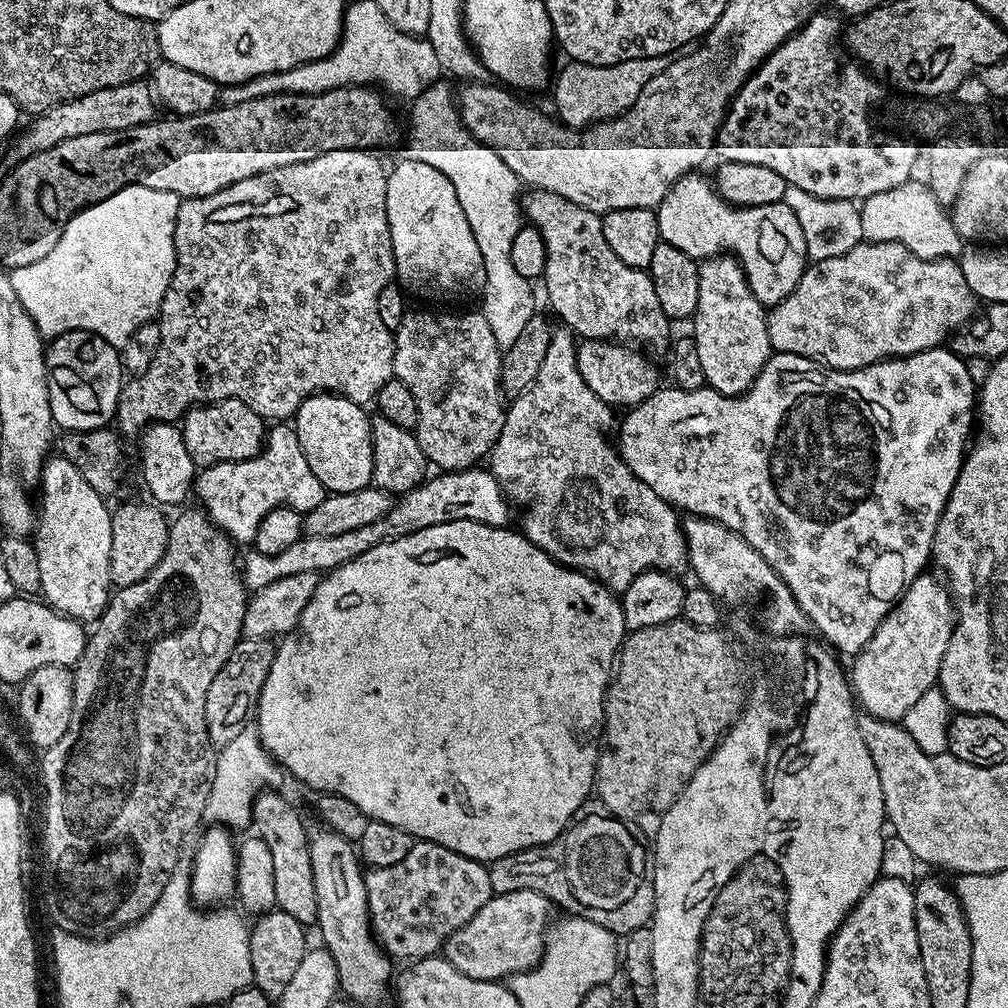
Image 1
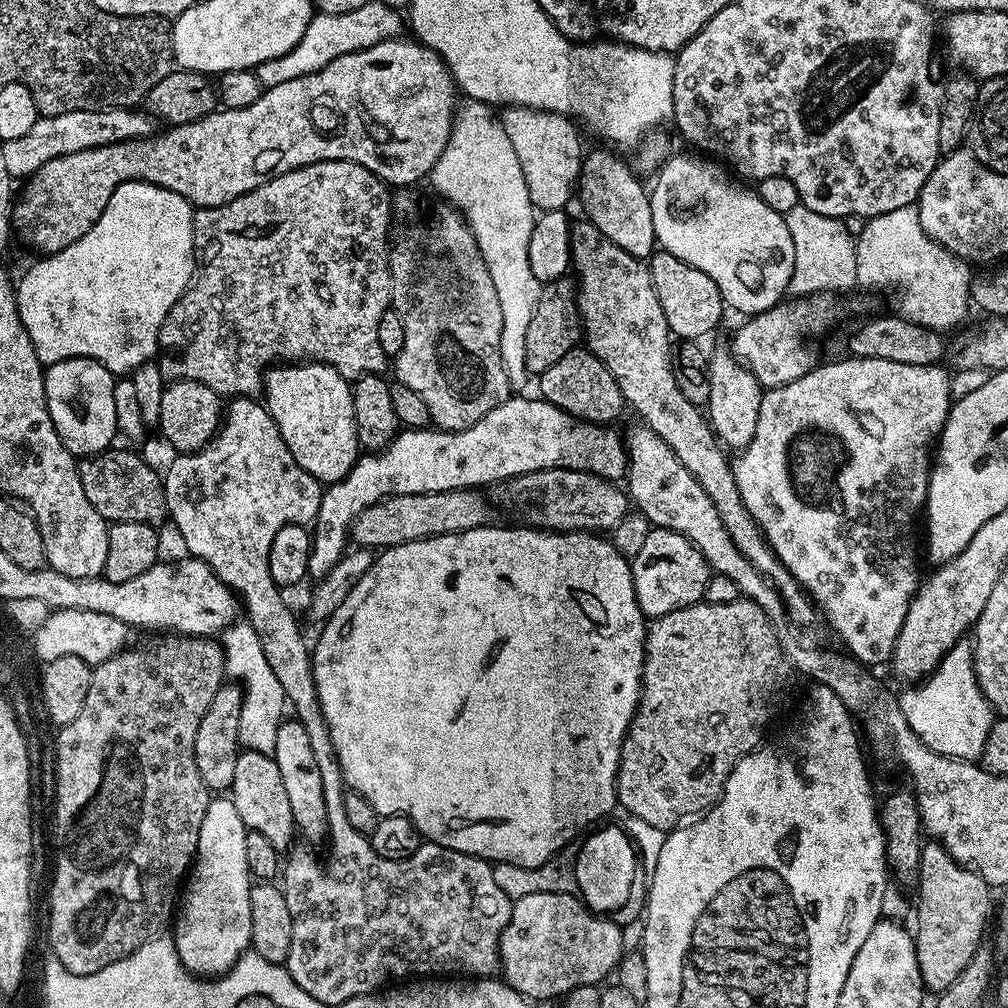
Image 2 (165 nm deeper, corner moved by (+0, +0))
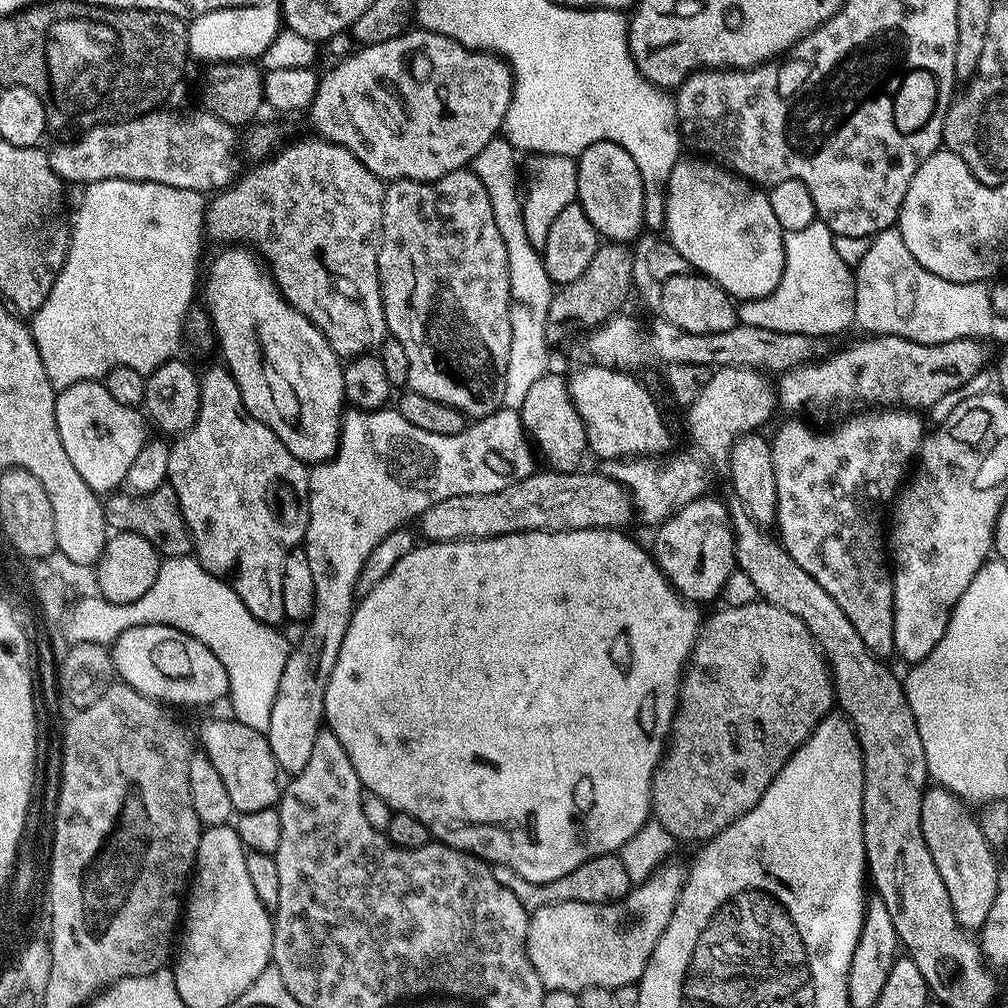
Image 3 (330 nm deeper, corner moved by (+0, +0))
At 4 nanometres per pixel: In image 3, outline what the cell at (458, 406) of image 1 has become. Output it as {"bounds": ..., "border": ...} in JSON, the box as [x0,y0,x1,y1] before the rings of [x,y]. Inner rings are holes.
{"bounds":[378,168,512,418],"border":[[[460,168],[456,172],[446,174],[437,180],[393,180],[384,189],[384,205],[382,206],[382,222],[380,223],[380,234],[378,237],[378,274],[380,275],[380,293],[384,303],[384,317],[388,323],[388,330],[391,335],[406,346],[406,358],[410,358],[410,374],[408,375],[407,387],[418,394],[426,394],[426,398],[434,398],[438,402],[446,402],[446,406],[454,406],[459,412],[464,413],[468,418],[479,418],[488,416],[502,405],[502,390],[506,386],[506,362],[510,362],[510,306],[512,305],[512,295],[510,294],[510,270],[506,262],[506,242],[502,240],[502,235],[498,232],[495,225],[494,210],[491,209],[490,196],[486,192],[486,187],[482,184],[479,177],[468,168]]]}

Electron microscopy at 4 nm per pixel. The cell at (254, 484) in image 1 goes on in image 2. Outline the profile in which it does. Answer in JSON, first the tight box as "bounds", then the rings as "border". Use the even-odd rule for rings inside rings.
{"bounds":[162,396,514,1006],"border":[[[238,396],[227,401],[226,411],[222,416],[222,423],[216,435],[209,440],[207,446],[200,448],[196,452],[185,452],[173,455],[173,457],[172,465],[166,470],[163,469],[162,472],[164,507],[167,515],[170,517],[170,520],[176,523],[176,528],[180,531],[180,536],[184,539],[185,546],[188,547],[187,555],[206,562],[214,570],[214,574],[218,574],[218,578],[222,578],[224,585],[236,593],[243,611],[246,613],[246,622],[258,634],[258,642],[262,642],[262,650],[266,653],[266,662],[270,662],[270,670],[274,670],[274,674],[282,686],[285,701],[290,705],[291,711],[292,708],[296,711],[293,712],[294,718],[302,722],[302,726],[306,729],[306,735],[310,737],[310,746],[314,750],[314,759],[318,762],[318,770],[322,773],[322,798],[326,798],[326,818],[328,819],[328,834],[326,837],[328,861],[325,864],[320,864],[319,858],[312,853],[315,851],[308,846],[303,846],[304,848],[299,848],[299,846],[289,848],[282,860],[282,877],[284,876],[282,887],[284,897],[286,898],[286,906],[290,910],[290,922],[292,923],[290,926],[290,954],[286,961],[290,978],[294,978],[294,982],[298,982],[298,986],[302,986],[302,990],[306,990],[306,994],[310,994],[310,998],[318,998],[318,1002],[322,1002],[325,1006],[332,1006],[332,1004],[342,1006],[350,998],[364,996],[367,992],[375,992],[391,985],[393,982],[404,982],[409,978],[495,977],[500,972],[500,935],[502,930],[506,930],[506,922],[510,922],[510,914],[512,913],[514,902],[509,896],[502,894],[501,888],[494,882],[493,865],[487,860],[479,860],[476,856],[462,854],[458,850],[450,850],[446,846],[431,842],[421,843],[420,848],[414,850],[414,854],[410,854],[410,858],[402,858],[401,860],[382,858],[382,854],[378,854],[378,850],[374,850],[371,839],[363,836],[358,830],[354,830],[354,826],[350,826],[350,821],[346,818],[346,806],[344,805],[346,785],[344,775],[340,769],[338,758],[334,754],[334,742],[330,742],[330,726],[326,726],[326,718],[322,714],[322,706],[318,702],[318,690],[314,686],[314,674],[312,673],[310,644],[309,641],[308,644],[304,641],[304,636],[300,633],[300,624],[296,621],[295,614],[284,605],[285,593],[276,585],[274,578],[270,578],[270,545],[274,542],[274,534],[278,534],[278,530],[282,530],[282,526],[287,524],[303,524],[308,526],[315,521],[322,491],[320,481],[315,480],[306,470],[302,470],[302,466],[298,466],[298,462],[294,462],[294,454],[290,454],[286,442],[282,442],[282,434],[274,422],[274,418],[268,413],[267,407],[259,399],[250,396]]]}

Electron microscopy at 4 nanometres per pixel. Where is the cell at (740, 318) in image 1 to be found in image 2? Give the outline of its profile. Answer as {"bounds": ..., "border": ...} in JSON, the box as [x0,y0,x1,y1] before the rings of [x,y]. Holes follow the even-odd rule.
{"bounds":[706,351,765,450],"border":[[[713,351],[708,361],[710,398],[706,405],[706,415],[716,433],[716,439],[725,449],[743,450],[754,438],[754,430],[758,430],[758,410],[762,406],[765,389],[761,388],[752,371],[745,368],[731,351],[728,352]]]}

